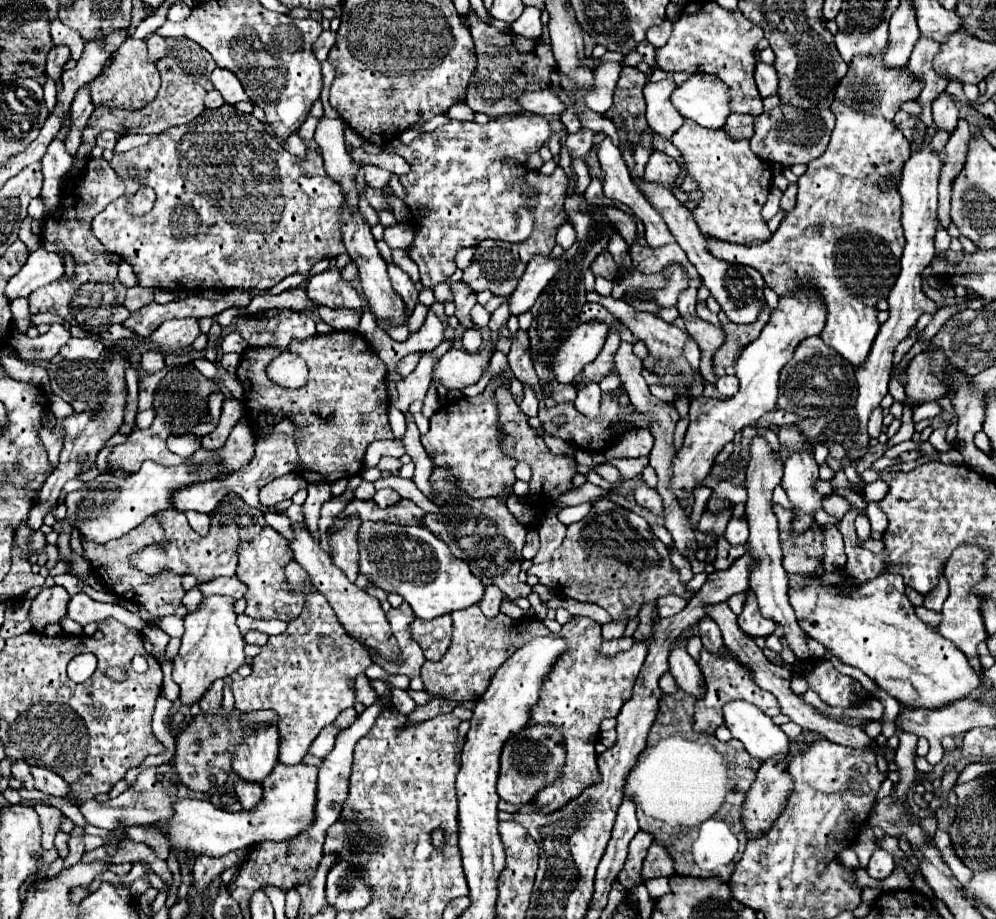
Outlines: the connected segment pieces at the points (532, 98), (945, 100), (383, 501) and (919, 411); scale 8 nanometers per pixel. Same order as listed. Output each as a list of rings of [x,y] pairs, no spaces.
[[[543,89],[537,93],[521,93],[517,103],[523,111],[533,115],[561,115],[565,111],[565,103],[561,103],[551,89]]]
[[[947,91],[941,93],[941,97],[933,99],[933,119],[939,125],[939,129],[953,131],[957,127],[959,107],[957,107],[955,99]]]
[[[381,489],[375,493],[373,501],[379,505],[379,507],[391,507],[393,503],[397,503],[401,499],[401,495],[395,491],[395,489]]]
[[[935,401],[919,405],[913,410],[913,421],[918,423],[924,419],[930,419],[942,412],[942,407]]]

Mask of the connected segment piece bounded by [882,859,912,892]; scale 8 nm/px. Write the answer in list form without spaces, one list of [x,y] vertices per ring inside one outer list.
[[[899,859],[895,860],[895,869],[893,873],[883,881],[882,890],[898,891],[903,889],[910,889],[912,887],[912,881],[906,874],[903,867],[899,864]]]

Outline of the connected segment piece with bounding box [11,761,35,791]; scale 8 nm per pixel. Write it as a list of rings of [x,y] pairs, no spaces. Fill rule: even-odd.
[[[13,761],[11,771],[13,771],[13,777],[17,777],[17,779],[21,779],[21,781],[25,783],[25,789],[29,789],[29,791],[35,789],[33,779],[31,779],[31,775],[29,775],[29,765],[27,765],[25,761]]]

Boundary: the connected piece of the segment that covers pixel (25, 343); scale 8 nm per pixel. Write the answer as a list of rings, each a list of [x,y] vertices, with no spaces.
[[[51,325],[45,335],[35,339],[29,339],[23,333],[13,333],[11,345],[23,361],[51,361],[69,339],[71,335],[63,325]]]

